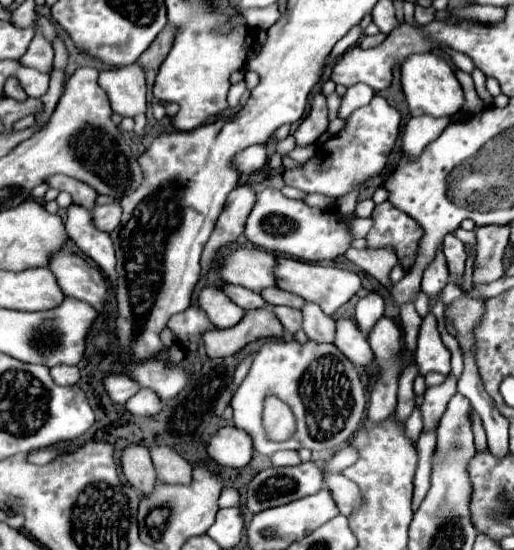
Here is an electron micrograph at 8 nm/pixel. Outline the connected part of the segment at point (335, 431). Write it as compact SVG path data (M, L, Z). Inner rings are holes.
M271 339L255 355L255 361L231 399L233 423L253 437L253 447L261 455L273 455L281 449L331 449L353 437L365 413L365 393L355 365L333 343L297 343L295 339ZM273 393L287 403L297 419L295 435L275 443L263 427L263 399Z

